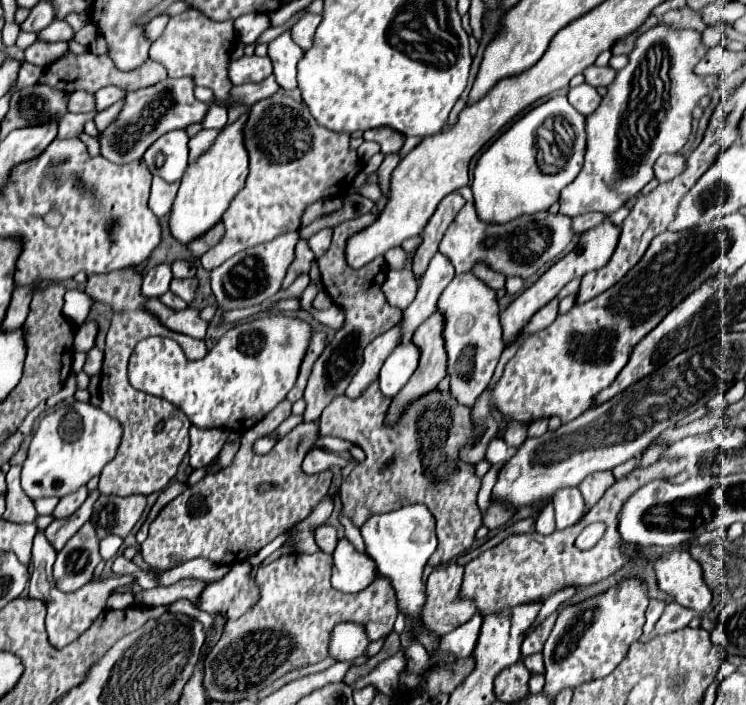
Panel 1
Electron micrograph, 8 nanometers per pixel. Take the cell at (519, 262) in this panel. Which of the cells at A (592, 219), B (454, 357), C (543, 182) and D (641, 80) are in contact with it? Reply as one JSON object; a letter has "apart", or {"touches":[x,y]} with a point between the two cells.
{"A":{"touches":[571,227]},"B":{"touches":[463,273]},"C":{"touches":[505,221]},"D":{"touches":[564,215]}}

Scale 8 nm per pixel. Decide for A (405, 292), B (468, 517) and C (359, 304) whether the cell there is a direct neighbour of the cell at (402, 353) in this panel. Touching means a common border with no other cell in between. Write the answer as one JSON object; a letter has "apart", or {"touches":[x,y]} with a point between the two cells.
{"A":"apart","B":{"touches":[382,392]},"C":"apart"}

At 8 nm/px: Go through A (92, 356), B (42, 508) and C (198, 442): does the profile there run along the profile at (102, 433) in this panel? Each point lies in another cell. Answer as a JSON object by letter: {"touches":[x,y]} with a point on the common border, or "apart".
{"A":"apart","B":{"touches":[47,497]},"C":"apart"}

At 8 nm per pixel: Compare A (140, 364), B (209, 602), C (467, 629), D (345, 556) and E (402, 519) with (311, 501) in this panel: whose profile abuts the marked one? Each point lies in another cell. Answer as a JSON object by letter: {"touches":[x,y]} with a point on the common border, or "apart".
{"A":{"touches":[264,416]},"B":{"touches":[238,562]},"C":"apart","D":"apart","E":"apart"}

